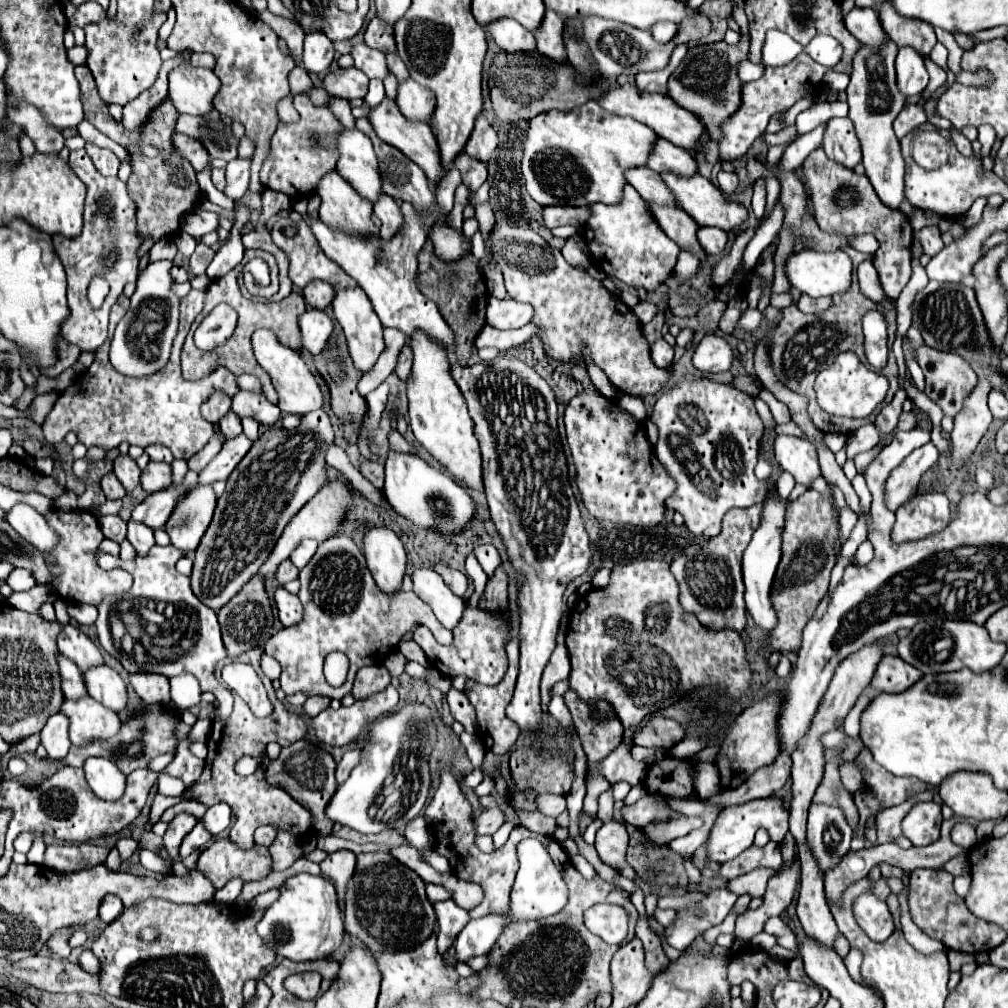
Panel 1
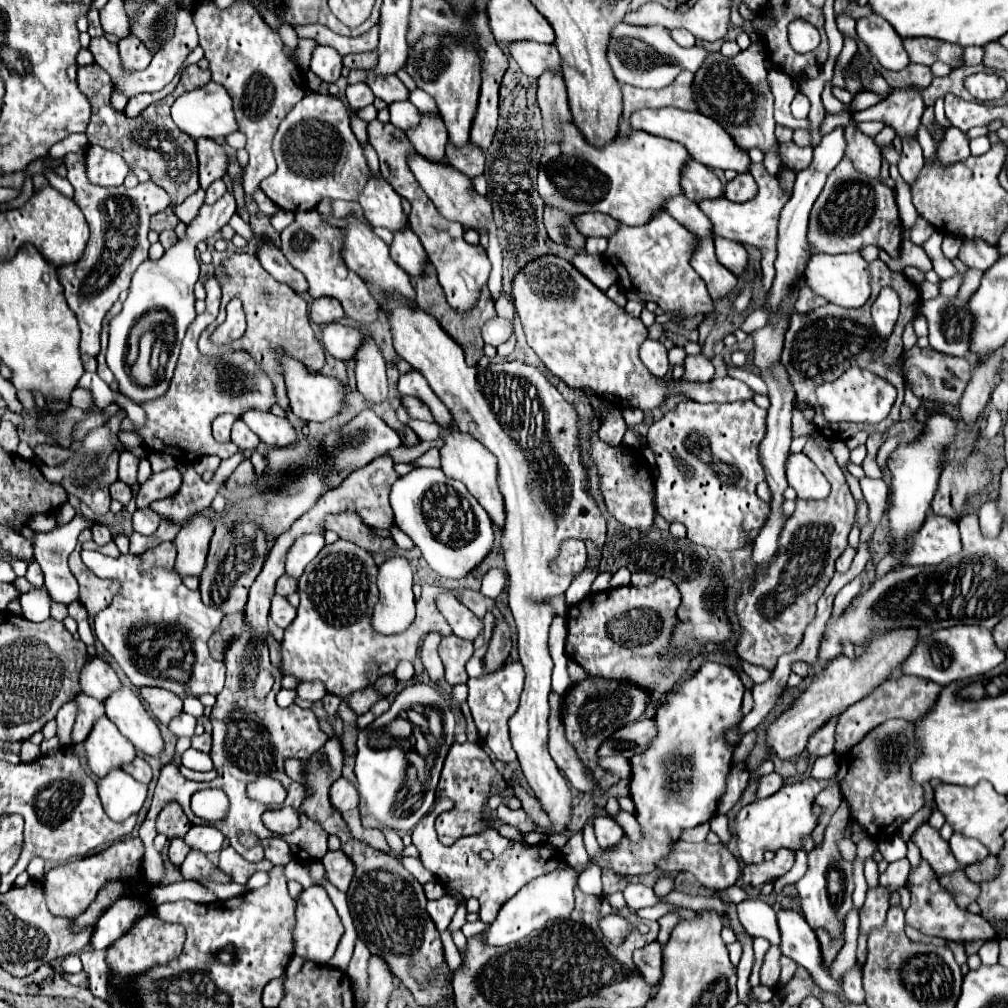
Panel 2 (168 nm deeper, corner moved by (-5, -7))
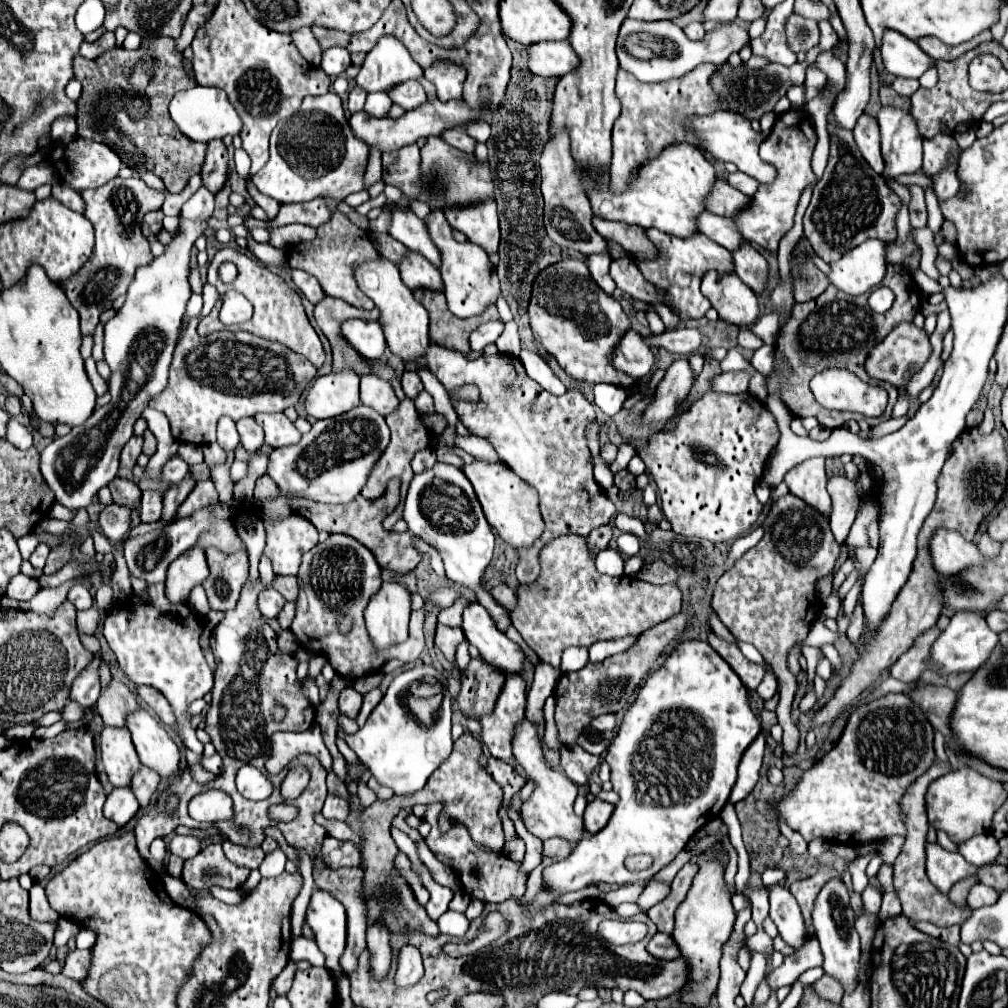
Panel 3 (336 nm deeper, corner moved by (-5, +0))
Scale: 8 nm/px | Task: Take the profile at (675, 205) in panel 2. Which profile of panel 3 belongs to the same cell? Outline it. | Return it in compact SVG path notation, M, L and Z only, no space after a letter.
M703 210L703 214L699 214L697 218L697 228L707 236L711 238L713 242L725 246L727 250L735 250L743 238L739 236L735 224L731 218L723 218L723 216L715 216L707 210Z

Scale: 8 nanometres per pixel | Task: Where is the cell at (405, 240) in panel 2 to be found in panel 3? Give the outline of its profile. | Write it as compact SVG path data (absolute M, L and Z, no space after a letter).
M407 250L407 254L399 260L397 266L401 270L403 282L411 286L411 290L417 290L417 288L443 290L443 280L439 270L429 260L425 260L419 252Z

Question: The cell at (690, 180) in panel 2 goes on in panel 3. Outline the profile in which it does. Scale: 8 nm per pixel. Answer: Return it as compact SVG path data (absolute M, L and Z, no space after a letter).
M717 178L711 188L711 194L707 194L705 198L705 208L717 216L733 218L743 206L747 206L747 202L749 196L731 188L723 178Z

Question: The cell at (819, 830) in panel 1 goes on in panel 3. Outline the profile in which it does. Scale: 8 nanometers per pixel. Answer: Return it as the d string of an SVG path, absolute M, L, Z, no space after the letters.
M831 878L819 892L815 906L813 906L813 928L815 936L821 942L821 950L825 956L823 970L837 978L843 986L845 992L851 992L857 984L857 970L859 970L859 934L855 930L855 914L851 908L851 896L849 888L843 884L841 878Z

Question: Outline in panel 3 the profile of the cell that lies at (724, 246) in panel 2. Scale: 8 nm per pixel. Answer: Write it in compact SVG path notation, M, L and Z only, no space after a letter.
M743 242L737 250L731 252L731 256L733 256L735 274L747 286L751 286L753 292L761 292L767 282L767 270L769 270L767 260L749 242Z

